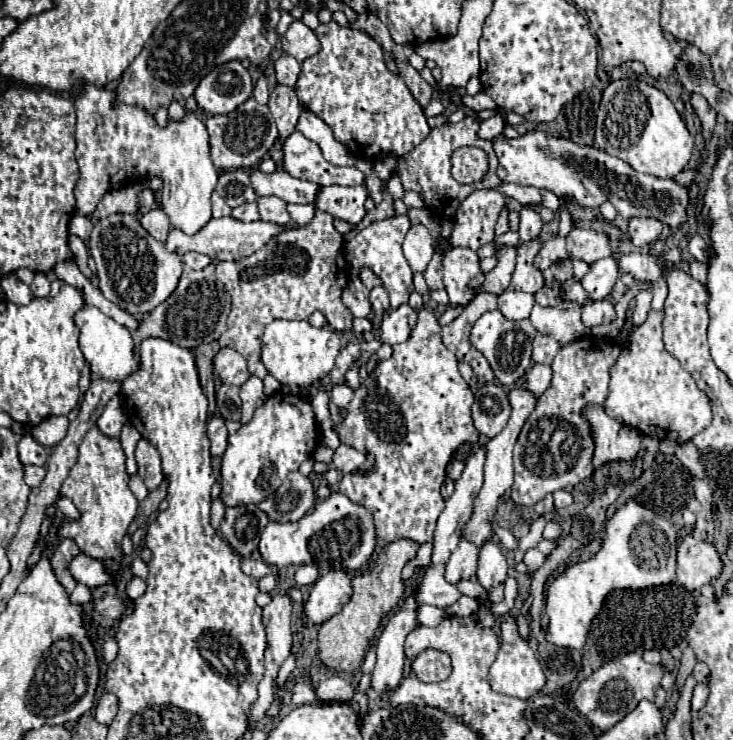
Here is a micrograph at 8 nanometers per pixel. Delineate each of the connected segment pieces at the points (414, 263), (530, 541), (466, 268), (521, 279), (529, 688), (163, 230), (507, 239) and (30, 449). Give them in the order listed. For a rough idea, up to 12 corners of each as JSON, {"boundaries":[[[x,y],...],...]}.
{"boundaries":[[[412,225],[404,257],[414,273],[426,273],[434,255],[424,225]],[[538,517],[520,547],[514,553],[514,561],[522,563],[524,551],[536,547],[542,541],[544,517]],[[466,247],[446,253],[444,285],[452,307],[466,307],[468,281],[480,273]],[[540,239],[520,243],[510,289],[538,293],[544,287],[534,257]],[[500,617],[502,647],[488,677],[496,693],[530,699],[544,687],[540,661],[516,617]],[[162,209],[140,217],[142,227],[158,241],[170,233],[168,215]],[[508,231],[495,237],[496,247],[503,245],[517,246],[518,232]],[[32,435],[18,443],[24,465],[44,465],[48,451]]]}

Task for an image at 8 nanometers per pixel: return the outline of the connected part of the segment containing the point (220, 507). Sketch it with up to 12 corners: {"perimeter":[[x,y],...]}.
{"perimeter":[[220,497],[212,501],[210,523],[214,529],[220,527],[224,517],[224,501]]}

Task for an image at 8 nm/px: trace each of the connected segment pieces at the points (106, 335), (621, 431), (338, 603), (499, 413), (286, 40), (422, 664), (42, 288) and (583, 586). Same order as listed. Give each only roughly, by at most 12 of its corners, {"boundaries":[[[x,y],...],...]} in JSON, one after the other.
{"boundaries":[[[84,305],[74,323],[92,379],[124,381],[134,369],[132,335]],[[590,409],[594,469],[634,461],[640,431]],[[332,569],[312,585],[308,625],[336,615],[352,597],[352,575]],[[498,383],[474,393],[474,427],[498,435],[510,417],[508,395]],[[294,21],[282,51],[304,61],[320,51],[312,29]],[[426,651],[412,671],[420,681],[440,681],[450,675],[444,653]],[[36,273],[30,287],[34,297],[50,295],[50,281]],[[638,501],[548,587],[546,639],[582,649],[610,591],[672,583],[678,527]]]}

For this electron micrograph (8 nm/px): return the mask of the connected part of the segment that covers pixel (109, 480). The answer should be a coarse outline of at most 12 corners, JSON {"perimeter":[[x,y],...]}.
{"perimeter":[[84,435],[60,495],[82,517],[64,521],[82,553],[120,567],[138,511],[120,441]]}

